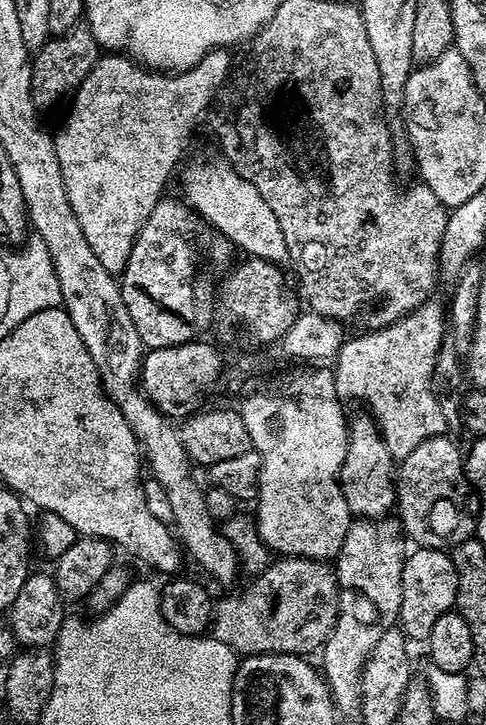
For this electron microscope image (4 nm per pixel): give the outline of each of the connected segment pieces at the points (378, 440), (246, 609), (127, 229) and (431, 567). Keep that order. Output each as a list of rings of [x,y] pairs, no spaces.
[[[371,415],[351,417],[348,425],[348,445],[346,458],[340,467],[339,481],[346,506],[353,517],[366,520],[379,520],[387,517],[396,504],[396,485],[394,479],[394,458],[388,452],[380,427]]]
[[[284,556],[283,558],[276,558],[271,561],[268,569],[256,576],[251,583],[252,585],[249,588],[244,588],[241,592],[234,593],[233,596],[224,596],[220,601],[218,599],[215,601],[210,625],[211,639],[230,646],[230,650],[239,654],[241,657],[263,656],[265,652],[289,652],[292,656],[307,657],[309,655],[308,652],[319,653],[323,649],[324,643],[328,641],[330,634],[334,630],[336,619],[340,613],[340,587],[336,581],[335,571],[327,563],[319,560],[307,560],[304,556]]]
[[[215,48],[213,52],[207,52],[193,68],[188,68],[184,72],[158,72],[136,63],[131,56],[123,54],[104,54],[96,61],[96,65],[82,78],[82,82],[71,93],[70,101],[72,105],[68,108],[68,117],[64,120],[64,125],[60,129],[55,129],[54,139],[56,142],[56,153],[58,154],[58,166],[62,166],[62,182],[66,186],[66,198],[70,198],[70,206],[78,218],[78,226],[82,226],[82,234],[86,234],[86,242],[90,242],[90,250],[94,250],[94,255],[106,270],[113,274],[123,273],[126,262],[130,258],[130,250],[146,222],[150,218],[150,210],[165,195],[164,187],[168,184],[168,179],[172,176],[172,171],[176,168],[176,163],[184,154],[184,147],[188,144],[188,139],[192,136],[192,127],[196,123],[201,123],[202,117],[207,113],[209,104],[216,97],[216,91],[223,86],[233,71],[233,53],[226,48]]]
[[[421,548],[409,551],[402,570],[402,606],[398,627],[409,641],[427,641],[434,622],[442,614],[453,611],[458,590],[458,574],[454,570],[451,555],[442,548]]]

